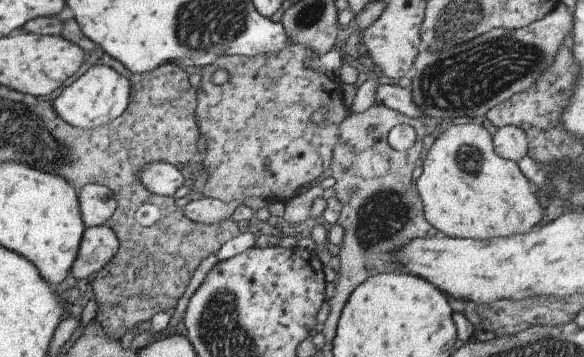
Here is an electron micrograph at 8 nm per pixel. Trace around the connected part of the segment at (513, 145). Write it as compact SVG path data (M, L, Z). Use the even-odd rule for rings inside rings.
M502 126L491 137L493 150L502 159L517 162L528 154L525 133L516 126Z

